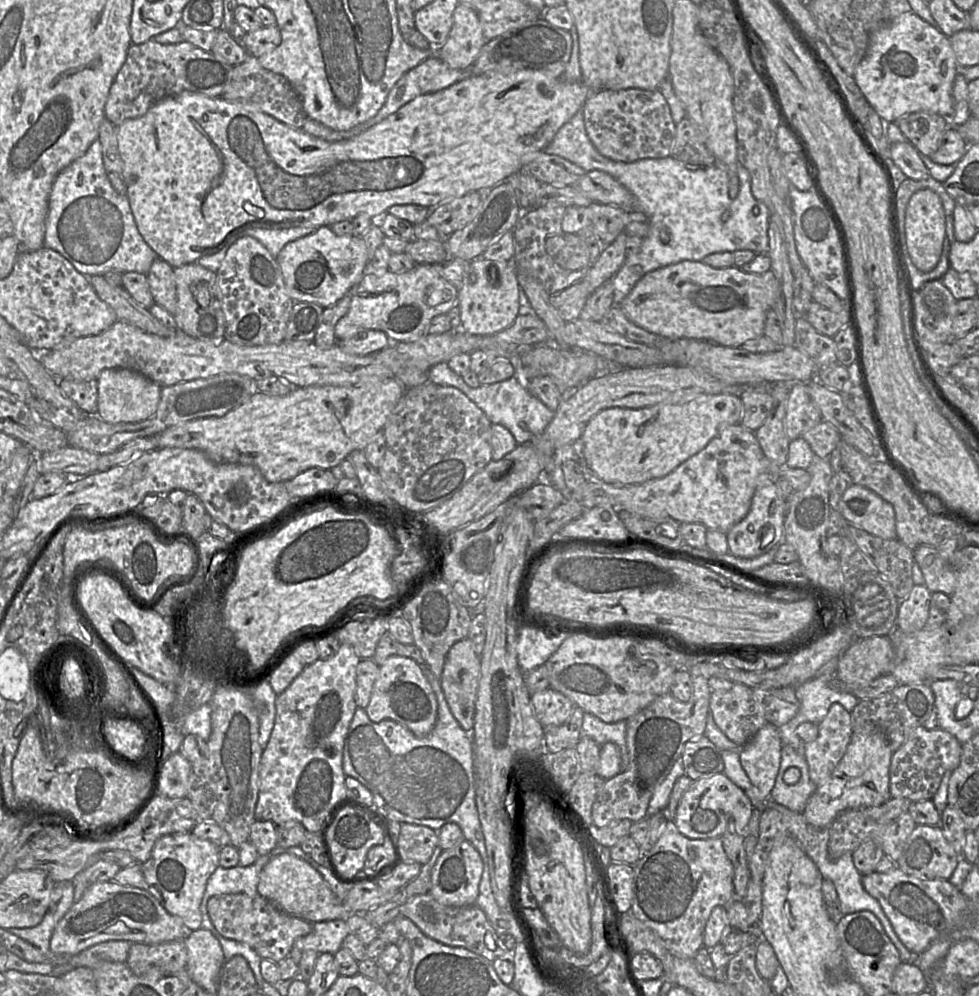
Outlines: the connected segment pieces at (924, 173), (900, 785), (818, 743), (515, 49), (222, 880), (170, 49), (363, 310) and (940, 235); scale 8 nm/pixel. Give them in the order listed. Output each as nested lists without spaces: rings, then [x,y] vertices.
[[[909,142],[889,144],[887,157],[907,178],[920,180],[930,177],[923,156]]]
[[[923,726],[917,727],[892,754],[889,769],[891,798],[902,798],[911,802],[931,800],[944,775],[959,766],[961,753],[962,744],[952,734],[939,728],[927,730]]]
[[[833,704],[826,717],[818,723],[816,740],[803,745],[802,754],[808,764],[809,777],[817,786],[822,786],[844,756],[851,741],[853,725],[851,713],[840,704]]]
[[[543,17],[526,22],[485,43],[471,66],[471,75],[477,76],[495,71],[535,69],[563,77],[572,52],[572,37],[569,31],[552,25]]]
[[[297,846],[288,849],[275,847],[270,853],[259,856],[250,866],[236,866],[233,868],[223,868],[219,866],[207,882],[201,903],[202,915],[204,910],[206,910],[207,902],[210,898],[237,893],[256,896],[258,894],[257,886],[261,871],[273,857],[282,853],[290,853],[304,857],[303,853]]]
[[[155,40],[132,43],[111,85],[104,109],[105,117],[119,126],[128,119],[143,116],[156,103],[185,91],[220,97],[229,81],[232,67],[210,51],[204,51],[185,40],[175,44],[161,44]]]
[[[416,264],[404,273],[364,271],[360,281],[350,290],[351,302],[347,314],[335,327],[336,342],[351,339],[368,330],[382,331],[395,342],[413,342],[426,333],[434,317],[447,314],[457,305],[458,291],[432,265]]]
[[[920,189],[909,199],[904,221],[905,247],[912,263],[921,271],[931,271],[938,263],[945,239],[945,213],[939,196],[930,189]]]

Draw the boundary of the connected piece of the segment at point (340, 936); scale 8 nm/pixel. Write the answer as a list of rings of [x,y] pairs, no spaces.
[[[345,920],[315,922],[311,932],[295,942],[291,959],[298,964],[302,953],[308,950],[334,954],[342,948],[342,942],[349,934]]]

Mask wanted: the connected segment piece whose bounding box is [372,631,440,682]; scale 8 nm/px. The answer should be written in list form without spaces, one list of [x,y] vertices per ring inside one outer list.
[[[386,631],[378,641],[372,660],[381,666],[391,656],[402,656],[412,659],[419,665],[430,682],[440,682],[439,679],[431,672],[425,663],[420,650],[414,644],[402,644]]]

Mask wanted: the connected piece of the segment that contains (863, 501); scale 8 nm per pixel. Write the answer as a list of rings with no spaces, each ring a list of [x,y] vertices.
[[[851,484],[840,498],[838,512],[850,525],[883,539],[896,539],[893,506],[864,486]]]

